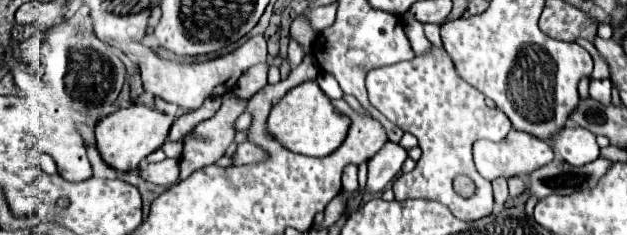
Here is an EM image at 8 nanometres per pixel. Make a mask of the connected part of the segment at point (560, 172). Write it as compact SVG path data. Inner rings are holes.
M559 156L535 170L529 174L529 186L527 190L513 198L513 200L507 200L503 208L513 208L513 206L523 206L529 196L537 196L537 198L543 198L543 196L549 196L549 194L571 194L571 192L577 192L577 190L585 190L585 188L593 188L597 184L597 180L607 172L607 168L611 166L609 160L595 160L595 162L589 162L585 166L571 166L567 162L563 162Z

